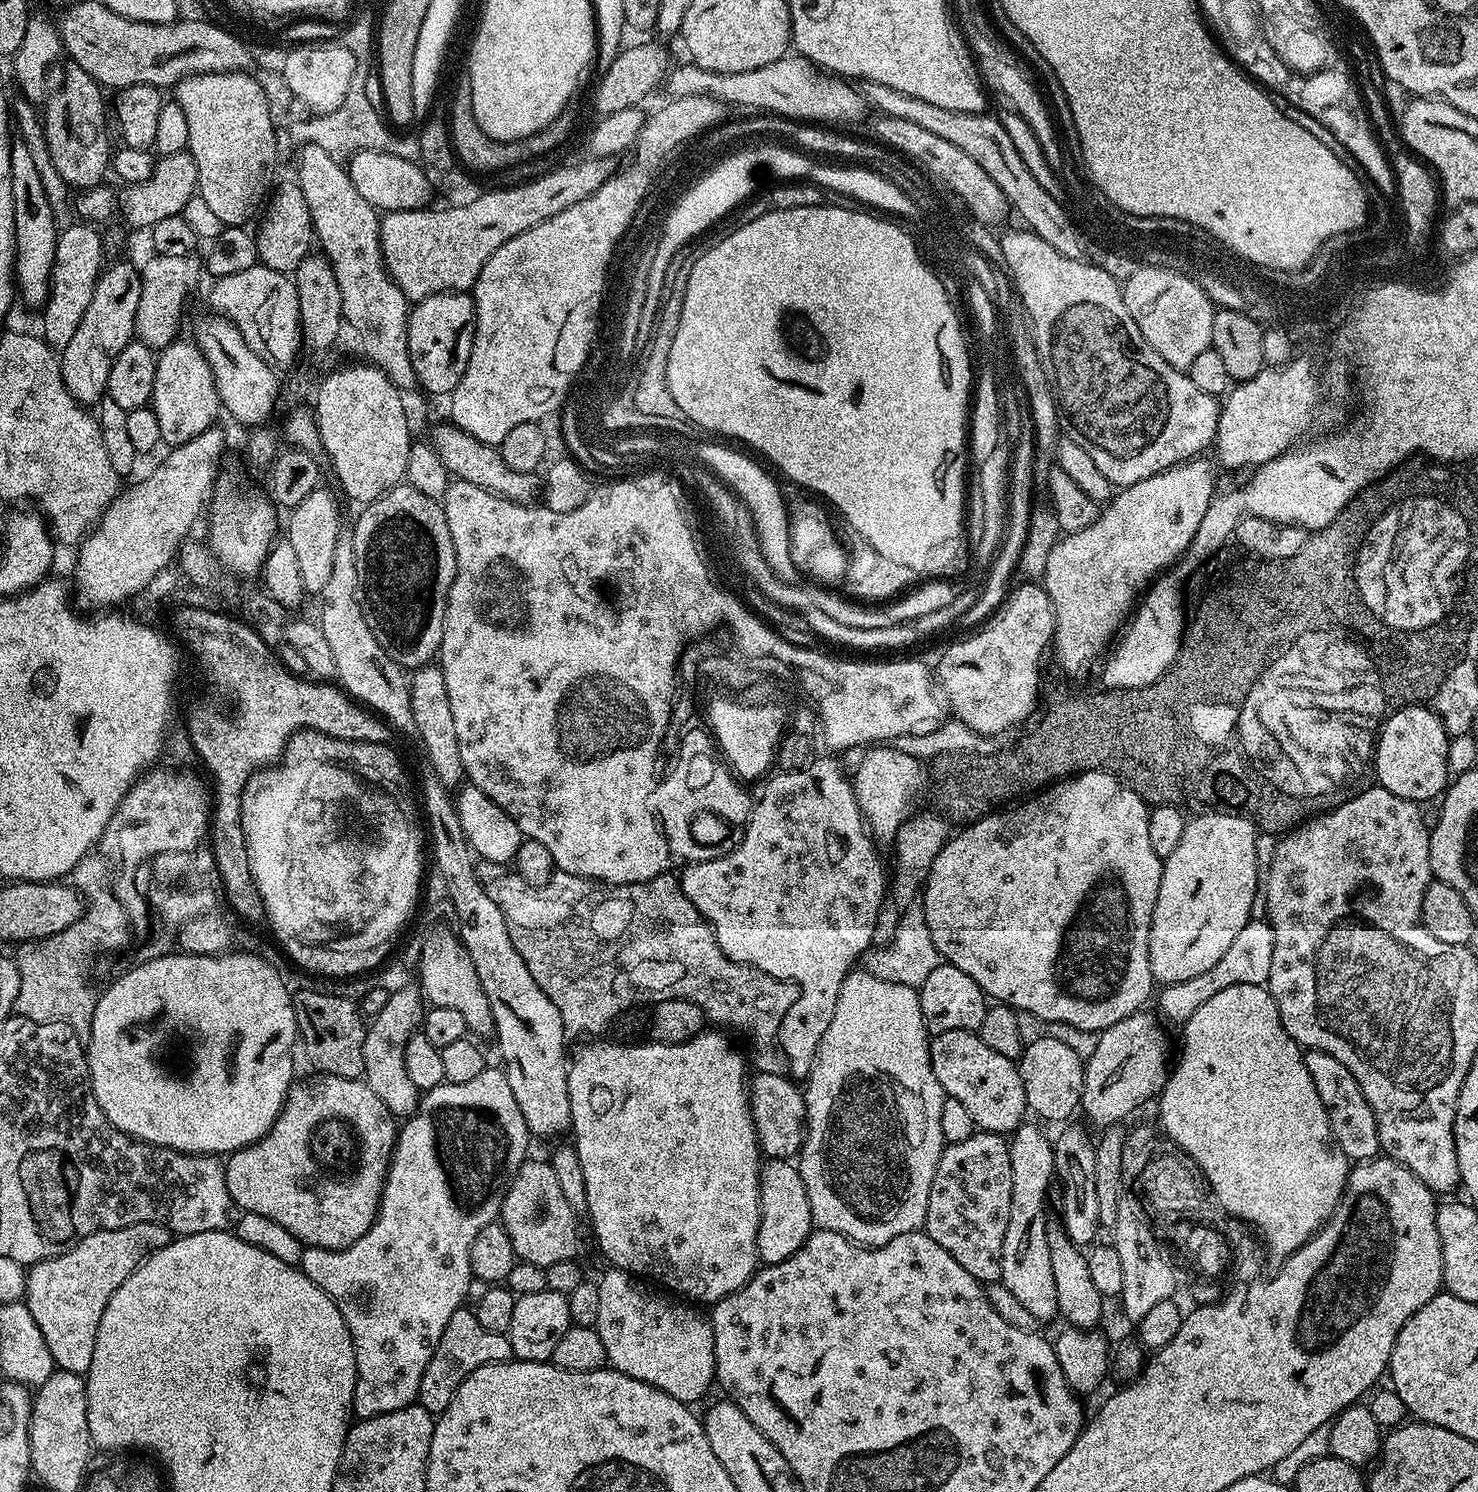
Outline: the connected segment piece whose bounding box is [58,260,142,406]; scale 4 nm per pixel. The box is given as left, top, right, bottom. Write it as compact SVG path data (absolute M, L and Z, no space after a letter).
M124 260L110 264L100 273L94 298L90 298L90 306L86 314L82 314L82 322L78 322L74 338L70 338L70 346L63 348L58 356L66 390L79 404L85 406L99 405L105 399L110 366L114 366L114 358L122 354L124 347L133 343L136 330L138 298L142 294L140 268Z

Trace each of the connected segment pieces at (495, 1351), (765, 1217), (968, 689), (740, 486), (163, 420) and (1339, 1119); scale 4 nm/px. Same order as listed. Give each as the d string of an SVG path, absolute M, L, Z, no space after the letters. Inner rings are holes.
M461 1306L454 1310L454 1314L450 1314L450 1322L446 1322L446 1330L442 1330L442 1338L430 1358L430 1366L426 1366L426 1374L422 1374L418 1402L430 1413L442 1413L446 1406L450 1406L458 1386L462 1386L462 1382L466 1382L466 1378L474 1374L474 1370L487 1364L503 1364L511 1359L512 1347L507 1335L486 1330L486 1326L478 1322L471 1307Z
M769 1159L760 1169L760 1225L756 1235L756 1251L764 1264L777 1264L790 1258L806 1242L806 1238L814 1231L810 1202L806 1198L806 1186L800 1177L799 1167L791 1159Z
M1020 582L991 622L973 631L976 632L973 636L950 645L941 654L936 668L934 666L934 680L938 685L939 695L946 704L948 699L948 704L952 707L951 715L983 738L1000 736L1003 732L1010 731L1015 724L1022 723L1036 704L1036 695L1040 692L1040 659L1044 656L1044 647L1053 643L1055 631L1056 619L1046 589L1036 582Z
M734 446L728 451L728 476L719 476L718 478L749 510L762 556L774 574L782 582L795 583L799 579L800 573L795 568L790 554L789 507L777 482L754 459L740 452L740 449Z
M180 338L157 355L150 407L158 418L160 440L168 446L190 442L217 423L216 415L222 412L220 395L214 374L195 343Z
M1313 1048L1304 1052L1304 1065L1310 1070L1310 1078L1314 1078L1314 1090L1318 1090L1318 1098L1322 1098L1322 1106L1328 1115L1330 1130L1348 1155L1349 1161L1363 1162L1377 1159L1382 1149L1378 1138L1378 1122L1374 1110L1370 1110L1370 1102L1354 1082L1354 1074L1334 1058L1334 1054L1326 1054L1322 1050Z

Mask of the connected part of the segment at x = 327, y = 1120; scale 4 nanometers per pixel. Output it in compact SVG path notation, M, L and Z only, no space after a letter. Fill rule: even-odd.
M316 1074L313 1077L313 1080L304 1080L301 1084L300 1081L293 1083L292 1087L288 1089L288 1097L284 1099L284 1105L280 1107L278 1118L261 1140L255 1140L252 1144L239 1148L227 1157L224 1164L224 1177L226 1186L230 1190L230 1198L237 1209L263 1214L265 1218L274 1218L274 1222L286 1226L286 1230L290 1230L290 1234L294 1234L294 1238L298 1238L301 1244L309 1248L339 1250L358 1242L358 1238L362 1238L362 1234L366 1234L366 1230L370 1230L370 1226L377 1218L380 1211L380 1196L384 1193L384 1179L388 1176L388 1164L392 1161L392 1149L396 1147L398 1120L382 1102L382 1098L378 1098L378 1094L374 1094L374 1090L370 1090L370 1086L365 1084L363 1079L351 1080L327 1074ZM312 1176L318 1183L323 1184L322 1188L312 1188Z

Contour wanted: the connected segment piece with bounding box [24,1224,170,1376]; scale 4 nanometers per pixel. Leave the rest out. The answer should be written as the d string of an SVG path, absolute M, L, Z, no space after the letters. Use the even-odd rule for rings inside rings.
M135 1224L118 1230L95 1232L76 1241L58 1256L31 1265L26 1272L24 1296L38 1330L50 1346L50 1354L61 1372L84 1376L94 1358L98 1322L106 1302L146 1257L168 1245L170 1233L157 1224Z

